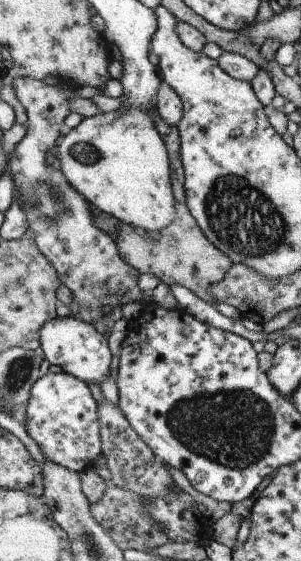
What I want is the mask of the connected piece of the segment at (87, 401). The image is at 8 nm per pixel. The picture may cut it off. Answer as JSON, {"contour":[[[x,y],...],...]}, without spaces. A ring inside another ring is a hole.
{"contour":[[[44,371],[31,386],[29,401],[22,416],[25,417],[26,433],[38,445],[42,455],[69,471],[91,468],[101,454],[96,402],[86,383],[67,373]]]}

